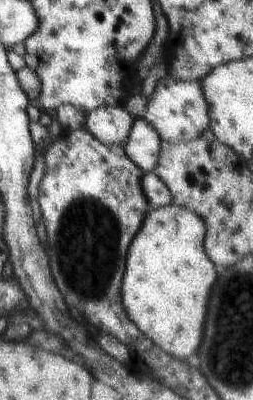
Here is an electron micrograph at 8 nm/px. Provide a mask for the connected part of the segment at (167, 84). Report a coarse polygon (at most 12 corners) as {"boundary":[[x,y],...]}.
{"boundary":[[163,75],[142,118],[161,140],[201,136],[210,117],[200,81]]}

